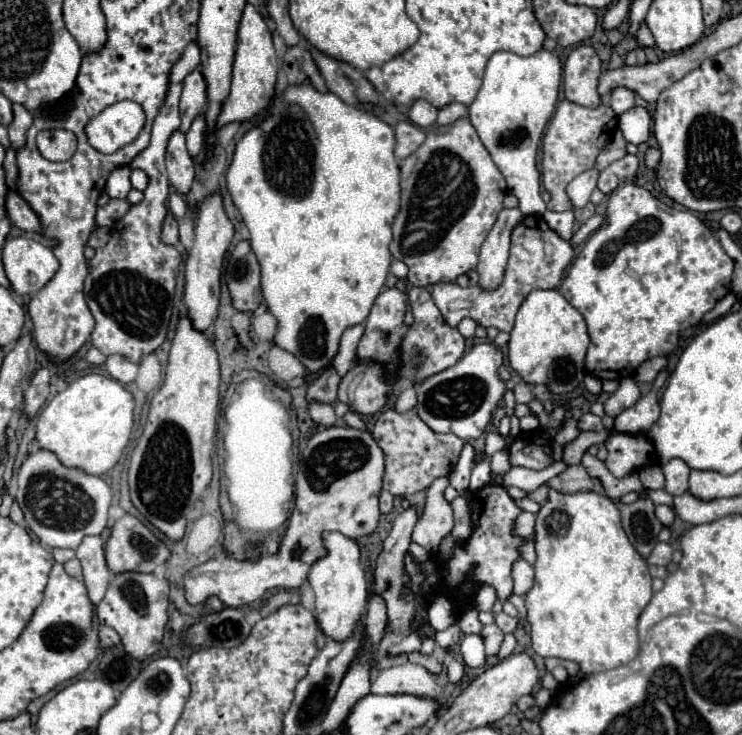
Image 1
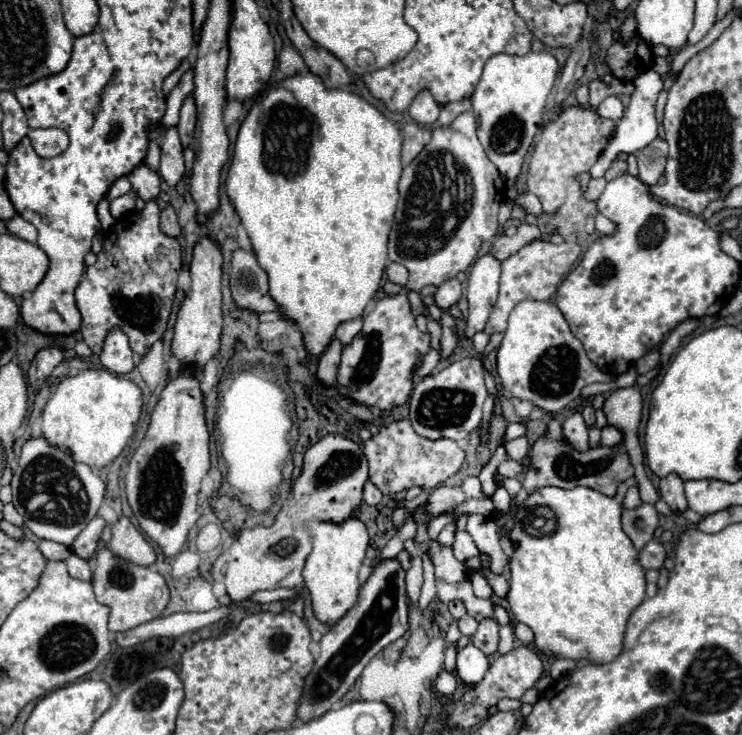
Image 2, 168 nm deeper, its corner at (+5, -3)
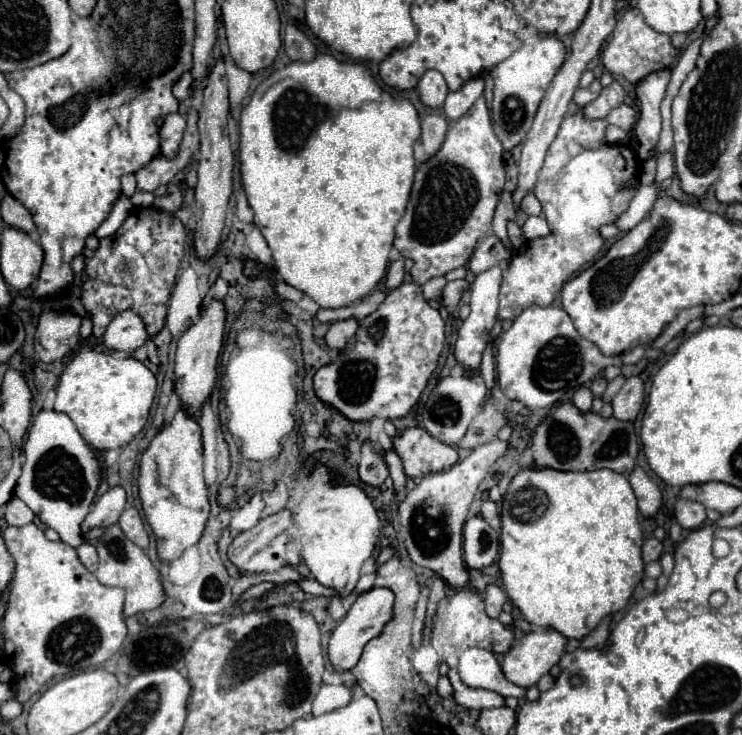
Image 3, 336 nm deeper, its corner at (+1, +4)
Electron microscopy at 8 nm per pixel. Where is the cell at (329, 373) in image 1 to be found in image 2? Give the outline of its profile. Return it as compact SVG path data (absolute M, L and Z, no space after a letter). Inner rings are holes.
M334 339L328 349L324 351L324 355L320 357L318 363L318 373L316 379L320 381L320 385L330 387L336 383L336 375L338 375L338 365L340 365L340 353L342 353L342 345L338 339Z

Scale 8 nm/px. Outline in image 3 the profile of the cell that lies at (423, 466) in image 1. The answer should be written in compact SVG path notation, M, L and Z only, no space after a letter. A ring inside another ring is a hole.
M418 426L406 428L400 436L396 436L394 448L404 462L406 476L410 478L422 478L458 462L458 452L454 446L436 440Z

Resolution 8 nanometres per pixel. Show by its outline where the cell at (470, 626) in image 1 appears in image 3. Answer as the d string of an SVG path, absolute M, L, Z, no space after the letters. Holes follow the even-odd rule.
M450 670L450 672L448 672L448 678L450 678L450 682L452 682L452 696L454 696L456 704L460 704L462 708L484 710L484 708L504 706L504 698L502 698L500 694L490 692L490 690L468 688L466 684L462 684L456 670Z

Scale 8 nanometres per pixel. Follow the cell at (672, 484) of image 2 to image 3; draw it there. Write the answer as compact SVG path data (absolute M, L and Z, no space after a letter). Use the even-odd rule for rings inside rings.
M678 500L676 508L674 508L674 516L676 522L684 528L684 530L696 530L704 524L706 520L706 508L700 502L692 502L692 500Z

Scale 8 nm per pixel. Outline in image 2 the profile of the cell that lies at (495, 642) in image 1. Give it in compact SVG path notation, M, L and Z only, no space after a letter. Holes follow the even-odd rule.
M482 619L480 627L476 629L476 633L472 637L462 637L458 641L458 649L464 647L464 645L468 645L468 643L472 643L482 653L492 655L498 649L498 629L500 629L500 625L496 623L496 619Z

